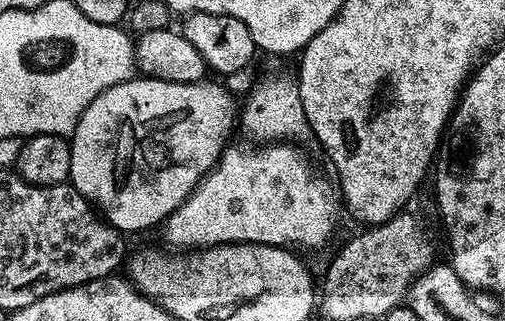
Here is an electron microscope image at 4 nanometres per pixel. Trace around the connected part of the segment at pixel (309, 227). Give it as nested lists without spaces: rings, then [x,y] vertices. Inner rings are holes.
[[[270,141],[265,145],[256,145],[260,147],[253,147],[252,144],[238,143],[227,146],[226,150],[218,159],[218,164],[214,166],[203,179],[198,182],[194,192],[184,200],[174,210],[166,220],[164,226],[161,228],[162,235],[166,238],[166,243],[170,247],[175,247],[175,252],[178,253],[198,253],[203,249],[210,247],[224,246],[226,243],[259,243],[260,245],[268,245],[269,247],[284,247],[287,249],[299,249],[298,247],[322,247],[334,235],[334,230],[338,227],[338,207],[340,211],[340,195],[336,190],[335,184],[330,183],[317,171],[316,168],[310,164],[310,159],[301,151],[301,146],[295,145],[290,141]]]

